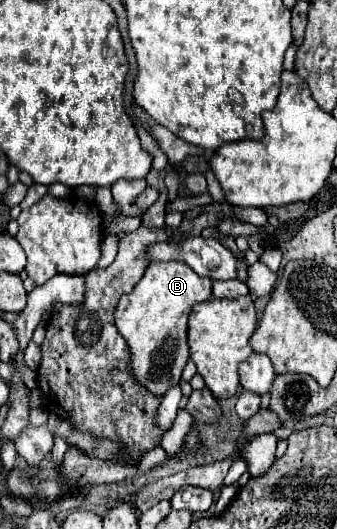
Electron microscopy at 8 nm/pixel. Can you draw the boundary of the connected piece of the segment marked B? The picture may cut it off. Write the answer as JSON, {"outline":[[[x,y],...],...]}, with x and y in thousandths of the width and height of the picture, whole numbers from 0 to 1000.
{"outline":[[[504,491],[439,499],[421,529],[398,541],[398,548],[356,563],[344,582],[344,620],[368,635],[386,654],[398,711],[457,745],[487,745],[499,733],[534,722],[534,707],[558,684],[558,597],[576,575],[611,571],[629,563],[629,529],[588,522],[552,495]]]}

